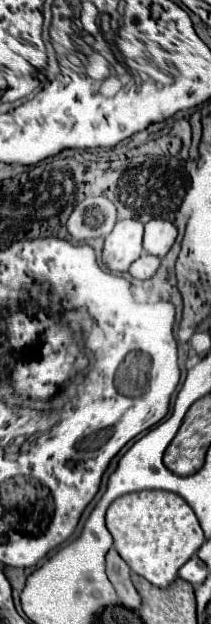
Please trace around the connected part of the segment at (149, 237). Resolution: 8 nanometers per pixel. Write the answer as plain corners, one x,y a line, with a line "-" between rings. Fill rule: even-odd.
151,220
145,224
143,234
143,250
151,256
163,258
173,246
177,236
177,228
167,220

